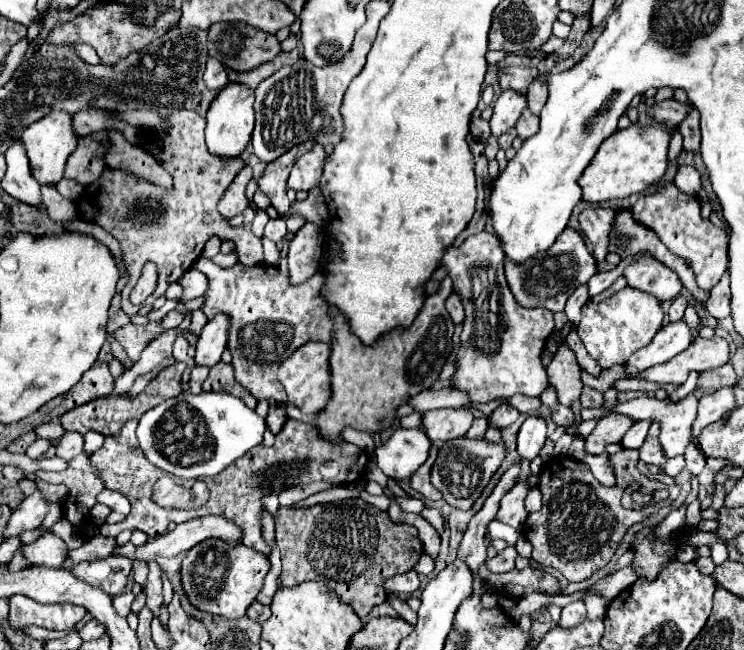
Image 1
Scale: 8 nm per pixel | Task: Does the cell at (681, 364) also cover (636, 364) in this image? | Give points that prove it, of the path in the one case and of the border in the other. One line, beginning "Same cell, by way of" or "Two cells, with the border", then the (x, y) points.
Two cells, with the border (641, 378), (641, 374), (650, 369), (650, 367), (663, 365), (665, 362), (670, 361), (672, 357), (685, 351), (693, 340)

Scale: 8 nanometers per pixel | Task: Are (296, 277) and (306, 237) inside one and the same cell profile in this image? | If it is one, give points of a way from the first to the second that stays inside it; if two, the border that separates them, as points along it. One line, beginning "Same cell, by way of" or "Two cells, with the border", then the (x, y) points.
Same cell, by way of (295, 268), (306, 252)

